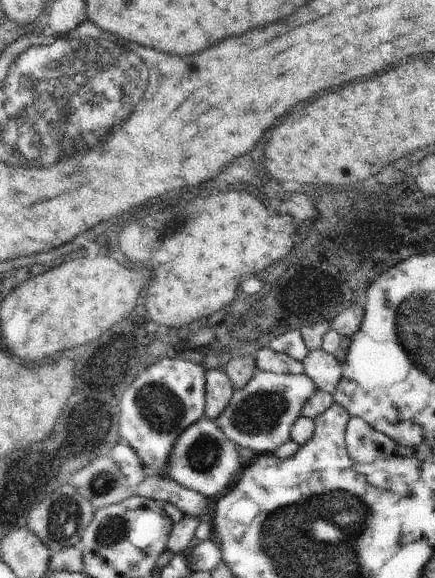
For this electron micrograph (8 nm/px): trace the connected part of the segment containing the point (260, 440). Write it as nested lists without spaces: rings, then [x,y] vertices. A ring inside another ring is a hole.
[[[258,373],[242,391],[234,391],[226,409],[214,419],[224,435],[240,447],[248,447],[254,455],[272,455],[280,445],[290,439],[290,429],[300,417],[306,401],[316,393],[316,385],[310,377],[302,375],[276,375]]]

